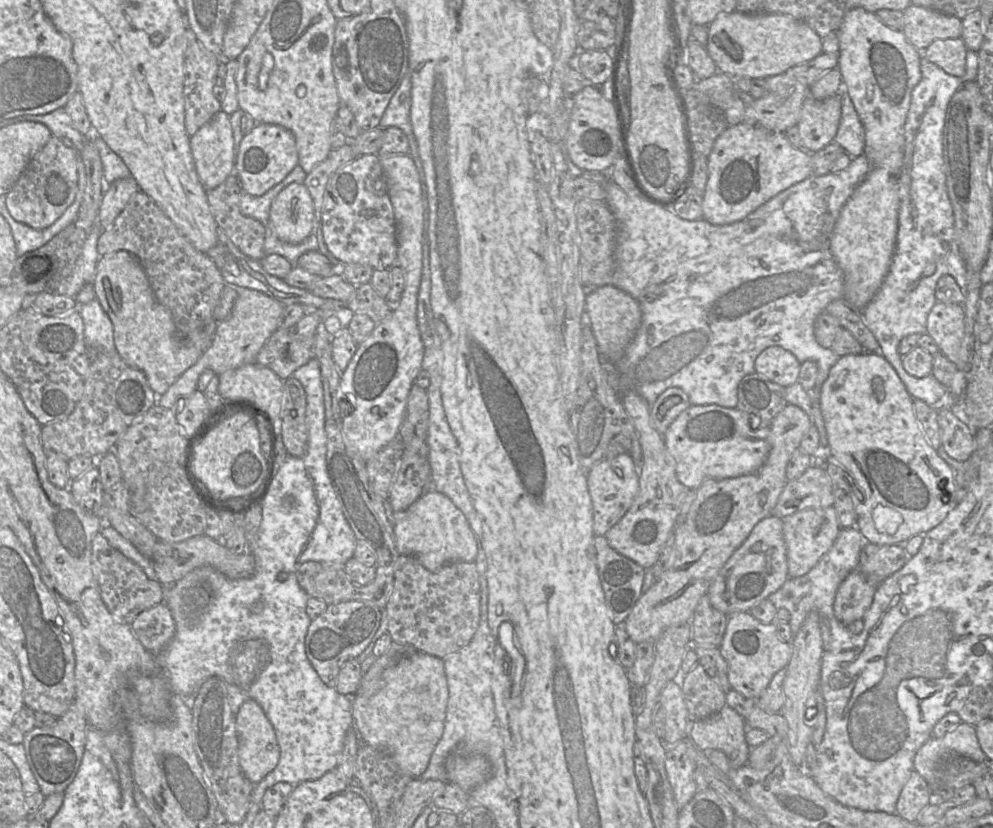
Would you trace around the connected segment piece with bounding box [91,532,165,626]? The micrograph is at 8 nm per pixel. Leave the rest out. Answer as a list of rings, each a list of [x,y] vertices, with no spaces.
[[[99,532],[92,539],[91,567],[108,611],[126,625],[130,626],[142,611],[165,602],[163,585],[158,580],[150,579],[139,565],[113,548]]]

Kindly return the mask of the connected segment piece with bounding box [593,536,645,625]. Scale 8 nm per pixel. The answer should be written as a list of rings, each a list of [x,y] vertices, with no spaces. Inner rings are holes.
[[[605,536],[594,537],[593,553],[595,554],[595,564],[604,591],[609,616],[615,625],[623,625],[643,594],[645,569],[611,548]]]

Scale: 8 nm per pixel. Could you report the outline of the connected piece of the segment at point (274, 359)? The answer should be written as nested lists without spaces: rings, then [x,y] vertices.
[[[278,328],[265,342],[256,356],[255,363],[271,369],[277,376],[286,380],[295,370],[323,354],[331,348],[332,337],[324,330],[313,336],[291,339],[288,328]]]

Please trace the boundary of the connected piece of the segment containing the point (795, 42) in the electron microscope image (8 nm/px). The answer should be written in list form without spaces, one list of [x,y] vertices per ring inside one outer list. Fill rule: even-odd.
[[[720,13],[708,25],[707,51],[719,72],[733,79],[763,78],[785,73],[791,67],[808,62],[822,52],[822,38],[806,23],[781,13]]]

